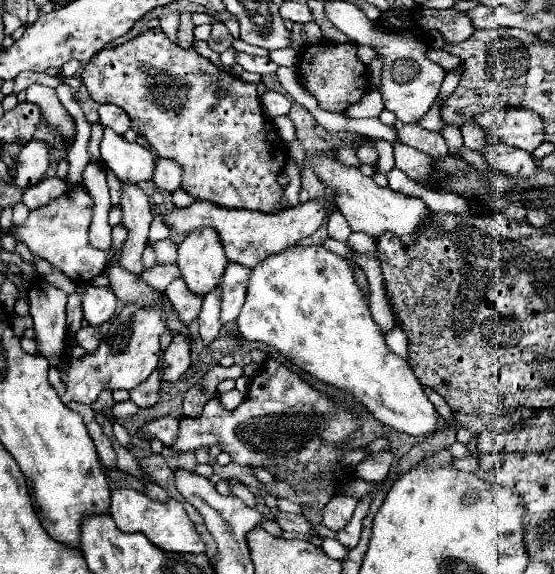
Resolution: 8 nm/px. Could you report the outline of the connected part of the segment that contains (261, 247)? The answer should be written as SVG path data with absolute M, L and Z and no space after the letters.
M320 199L320 201L308 201L296 207L282 209L280 213L274 213L274 215L264 215L258 211L224 211L224 207L212 207L212 203L204 203L204 201L194 201L186 209L162 211L160 215L162 215L162 221L168 225L168 229L180 235L188 235L204 227L216 229L228 261L240 263L252 269L256 267L256 263L260 263L260 259L280 253L282 249L296 245L300 239L310 237L326 221L326 213L328 213L328 203Z

